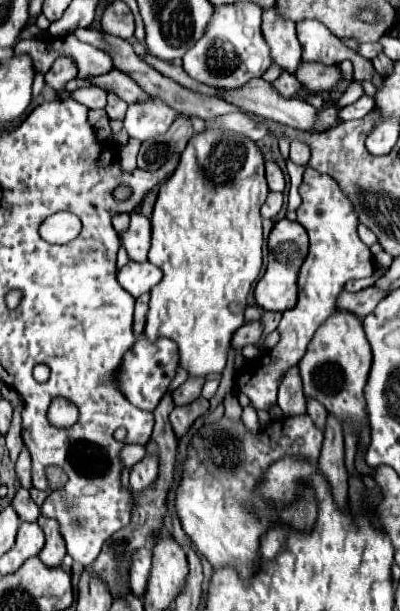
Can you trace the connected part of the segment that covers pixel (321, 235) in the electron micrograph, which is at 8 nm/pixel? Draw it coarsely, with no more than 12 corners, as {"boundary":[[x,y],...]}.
{"boundary":[[305,169],[297,223],[309,233],[297,307],[281,339],[235,385],[271,409],[285,371],[337,311],[349,279],[375,271],[337,181]]}

